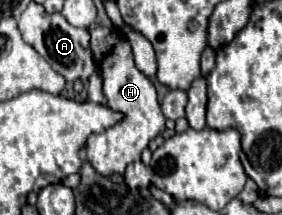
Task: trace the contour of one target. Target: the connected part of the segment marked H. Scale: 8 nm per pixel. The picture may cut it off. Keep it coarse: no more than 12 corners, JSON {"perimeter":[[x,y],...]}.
{"perimeter":[[88,28],[106,106],[88,136],[98,174],[122,174],[166,130],[154,84],[116,28]]}

